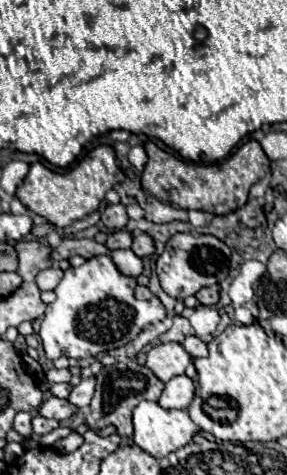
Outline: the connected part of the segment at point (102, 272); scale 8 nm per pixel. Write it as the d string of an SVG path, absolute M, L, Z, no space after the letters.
M94 256L78 268L68 268L64 272L64 278L60 280L60 284L54 290L56 300L52 304L48 304L46 316L40 326L40 338L44 344L46 356L50 360L56 360L60 356L90 358L100 352L110 352L114 348L120 348L120 346L126 346L128 342L132 342L146 326L164 320L166 310L164 310L162 302L156 298L154 300L138 300L134 296L134 288L136 288L136 278L122 274L110 256Z

